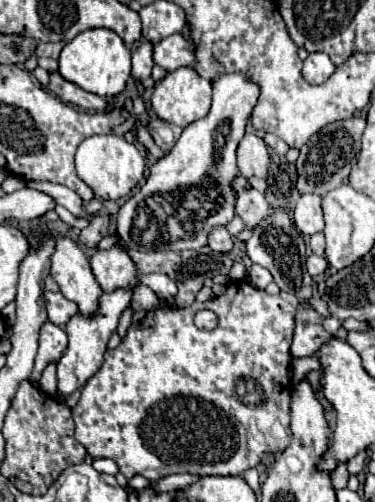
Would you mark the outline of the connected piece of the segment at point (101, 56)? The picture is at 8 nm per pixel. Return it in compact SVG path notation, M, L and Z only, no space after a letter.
M87 29L63 47L59 73L71 83L77 83L81 89L111 99L125 89L127 79L131 77L131 51L117 33L109 29Z

